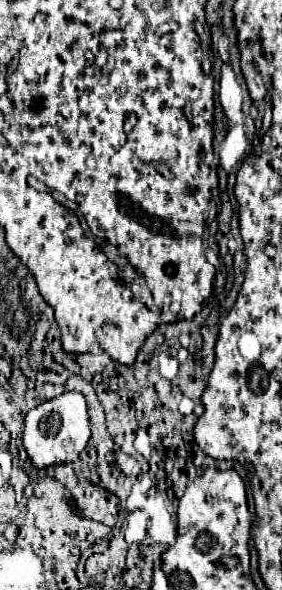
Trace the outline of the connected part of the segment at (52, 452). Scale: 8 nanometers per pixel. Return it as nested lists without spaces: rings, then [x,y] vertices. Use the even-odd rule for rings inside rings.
[[[61,393],[59,397],[31,409],[23,419],[23,449],[27,451],[33,467],[37,469],[45,469],[55,463],[73,463],[85,449],[89,437],[91,431],[87,403],[81,393]]]

